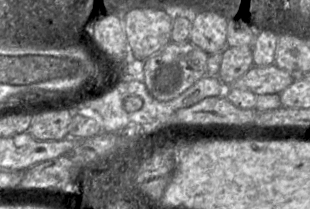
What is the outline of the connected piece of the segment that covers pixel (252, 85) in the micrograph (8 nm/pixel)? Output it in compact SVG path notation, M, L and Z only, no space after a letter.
M272 64L267 67L253 66L234 83L226 86L231 88L238 88L241 90L248 90L256 95L265 95L265 94L279 94L283 90L288 88L293 82L294 82L293 75Z

